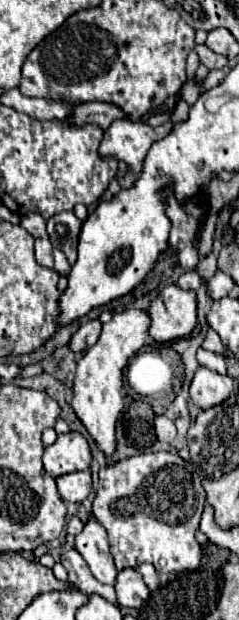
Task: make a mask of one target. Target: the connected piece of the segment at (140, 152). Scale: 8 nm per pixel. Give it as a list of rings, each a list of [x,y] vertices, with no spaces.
[[[180,99],[178,105],[176,105],[176,109],[174,109],[174,113],[172,113],[172,117],[170,117],[166,123],[158,125],[158,127],[152,127],[152,125],[148,125],[148,123],[138,123],[138,121],[118,119],[118,121],[114,121],[114,123],[104,131],[104,139],[102,139],[100,149],[98,149],[100,155],[102,155],[102,157],[106,157],[106,155],[114,155],[116,159],[120,159],[120,161],[124,161],[124,163],[128,165],[126,175],[122,175],[122,177],[118,179],[120,187],[130,189],[130,187],[138,181],[138,177],[140,177],[140,169],[142,169],[142,165],[144,165],[144,157],[146,157],[148,149],[152,147],[152,143],[164,139],[164,137],[172,131],[172,127],[178,125],[180,121],[186,121],[186,119],[188,119],[188,109],[190,109],[188,103],[186,103],[184,99]]]

